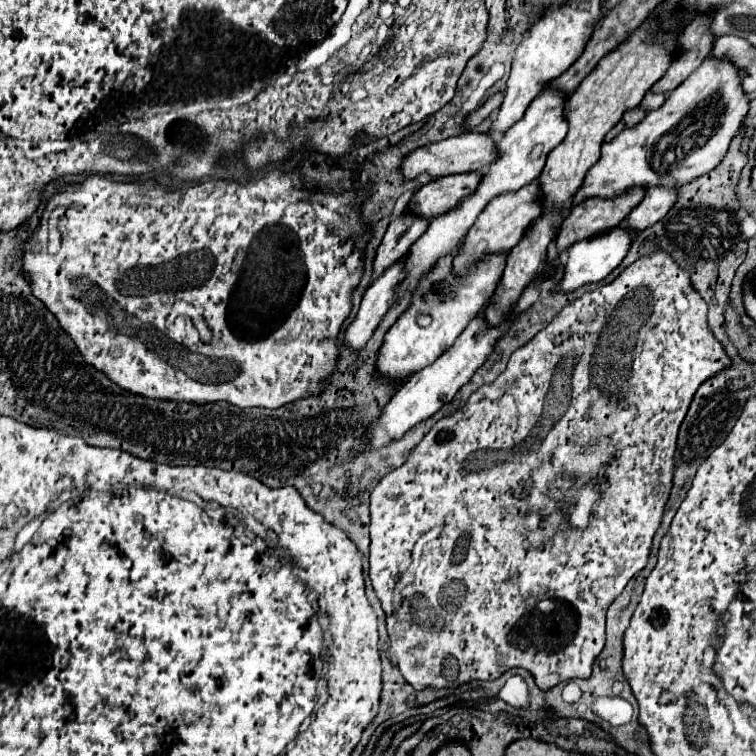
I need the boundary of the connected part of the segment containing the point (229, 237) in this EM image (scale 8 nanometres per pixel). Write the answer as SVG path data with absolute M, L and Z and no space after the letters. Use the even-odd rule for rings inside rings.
M283 170L265 172L265 174L257 176L257 178L251 178L247 184L239 184L239 182L235 182L235 180L211 178L211 180L193 182L193 184L187 184L187 186L181 184L179 188L171 188L171 190L169 190L169 186L163 186L163 184L159 184L157 180L147 180L147 182L115 182L115 180L107 180L105 176L87 176L83 182L73 182L73 184L69 184L69 188L67 188L67 186L61 188L59 192L55 192L55 194L47 200L47 206L49 206L49 204L51 204L51 206L53 206L53 204L57 204L57 206L59 206L59 204L67 206L67 212L65 212L65 216L59 220L59 226L57 226L57 230L59 230L59 234L61 234L61 248L59 248L59 252L57 252L57 254L49 254L49 252L47 252L47 212L49 212L49 208L45 206L45 214L43 214L39 226L35 228L35 232L27 238L27 242L25 242L25 246L23 246L21 272L23 272L25 280L29 280L29 284L31 284L31 294L37 296L37 298L45 304L45 308L57 318L57 322L59 322L59 326L63 328L63 332L65 332L65 334L73 340L73 344L77 346L77 350L79 350L79 354L81 354L81 358L83 358L83 362L89 364L89 366L93 366L93 368L97 368L97 372L103 372L111 382L115 382L117 386L121 386L125 392L133 392L133 394L143 396L143 398L169 400L169 402L211 404L211 402L225 400L225 402L229 402L229 404L233 404L233 406L237 406L237 408L281 408L281 406L291 404L291 402L295 402L295 400L301 400L301 398L307 398L307 396L317 396L317 394L323 390L323 386L327 384L327 380L329 380L329 378L335 374L335 370L337 370L339 346L337 346L337 340L335 340L335 338L339 336L341 326L343 326L343 322L347 320L347 316L349 316L349 312L351 312L353 290L357 288L357 284L359 284L359 280L361 280L361 276L353 276L353 273L361 266L365 246L371 238L371 231L369 228L363 228L365 224L363 224L363 218L361 218L361 204L363 204L369 196L371 196L371 188L365 188L365 190L345 190L345 192L341 192L341 194L303 190L303 180L301 180L299 172L283 172ZM173 296L179 298L179 300L191 302L195 308L201 308L201 316L205 318L205 322L207 322L209 330L213 332L213 336L221 336L221 340L223 340L223 342L211 342L211 344L203 344L203 342L201 342L201 346L195 350L195 352L199 352L201 358L181 358L181 348L177 346L177 350L175 350L173 340L169 340L167 334L165 334L165 330L167 330L167 328L165 328L165 322L167 322L167 316L169 316L171 306L173 306Z

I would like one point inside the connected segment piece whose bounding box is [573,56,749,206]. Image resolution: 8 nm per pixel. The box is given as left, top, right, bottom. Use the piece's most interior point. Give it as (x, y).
(690, 134)

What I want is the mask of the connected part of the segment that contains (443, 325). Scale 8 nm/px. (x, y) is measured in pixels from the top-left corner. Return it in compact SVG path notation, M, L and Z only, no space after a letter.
M449 252L447 256L441 256L441 260L435 262L435 266L419 280L417 288L413 290L411 306L385 334L385 342L379 350L377 360L379 376L403 380L409 374L433 364L465 330L469 320L495 294L497 282L501 280L501 272L507 262L507 252L485 256L475 264L473 272L469 272L467 276L455 276L453 258L455 252Z

